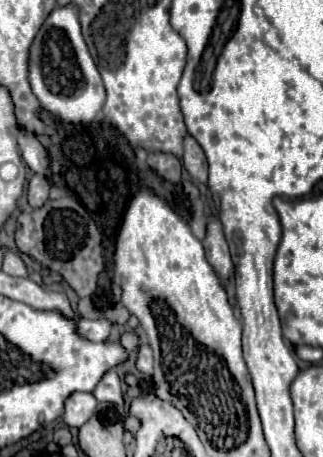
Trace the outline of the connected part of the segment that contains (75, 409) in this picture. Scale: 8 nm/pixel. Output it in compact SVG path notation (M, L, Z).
M79 392L79 394L71 394L71 398L65 402L65 414L63 420L69 428L81 428L91 414L95 414L95 406L97 400L93 394L87 392Z

